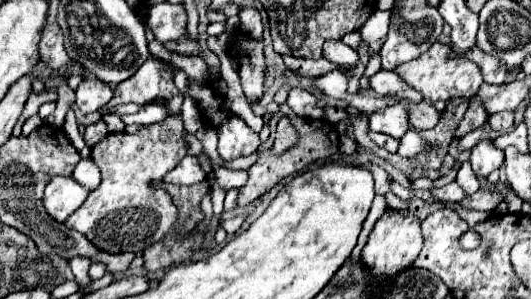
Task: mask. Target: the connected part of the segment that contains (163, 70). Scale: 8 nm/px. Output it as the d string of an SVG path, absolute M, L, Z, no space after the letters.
M149 56L149 60L125 82L117 84L115 96L107 104L107 108L113 108L121 102L135 102L139 106L153 102L155 98L163 98L169 106L171 114L179 114L184 100L173 82L175 66L169 62L163 62L157 56Z

